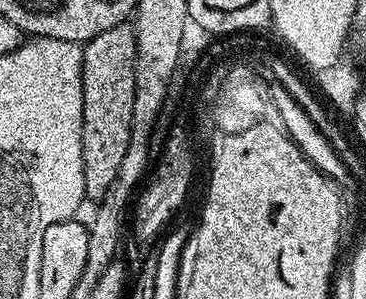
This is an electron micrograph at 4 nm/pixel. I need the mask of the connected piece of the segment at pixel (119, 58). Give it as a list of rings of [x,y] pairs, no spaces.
[[[121,25],[98,33],[90,42],[83,44],[82,57],[82,181],[84,193],[89,200],[98,201],[110,189],[110,181],[118,173],[123,158],[126,157],[126,145],[130,139],[132,109],[134,107],[134,65],[136,64],[136,33],[131,26]]]

